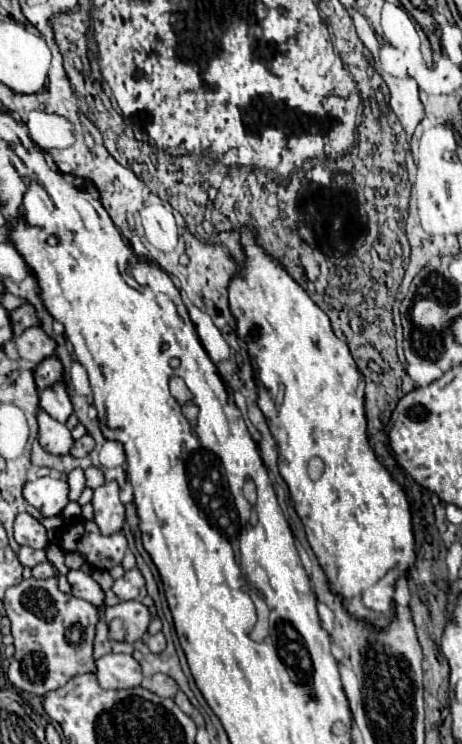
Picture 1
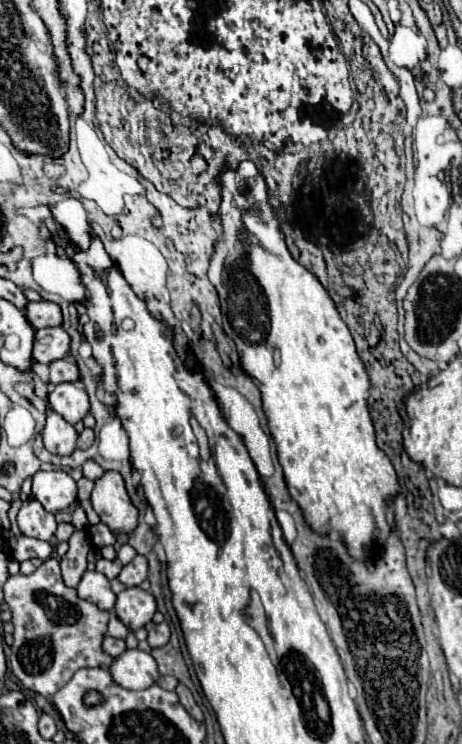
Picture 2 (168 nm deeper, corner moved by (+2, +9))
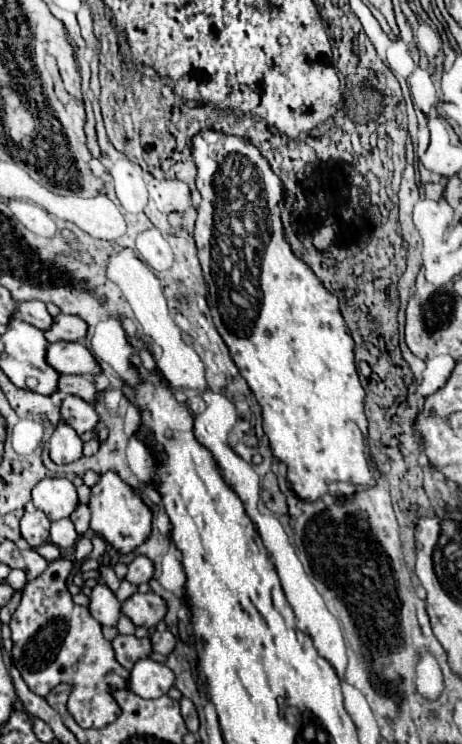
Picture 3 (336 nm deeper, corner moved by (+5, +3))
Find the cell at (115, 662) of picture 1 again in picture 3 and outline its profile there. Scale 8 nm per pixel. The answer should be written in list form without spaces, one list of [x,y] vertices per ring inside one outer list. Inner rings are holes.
[[[145,658],[133,666],[129,690],[141,698],[161,698],[173,684],[175,674],[165,664]]]

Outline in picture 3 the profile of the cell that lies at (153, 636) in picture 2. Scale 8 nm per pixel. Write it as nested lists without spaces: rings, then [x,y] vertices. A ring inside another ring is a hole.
[[[165,630],[165,632],[155,632],[153,636],[151,636],[151,642],[153,642],[153,650],[155,652],[161,652],[161,654],[171,654],[171,650],[175,648],[175,636],[169,632],[169,630]]]

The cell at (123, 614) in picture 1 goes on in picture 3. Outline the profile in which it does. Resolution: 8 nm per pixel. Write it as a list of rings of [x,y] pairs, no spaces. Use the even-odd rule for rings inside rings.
[[[135,592],[127,602],[123,602],[123,614],[129,616],[135,626],[153,628],[167,614],[167,604],[155,592]]]

